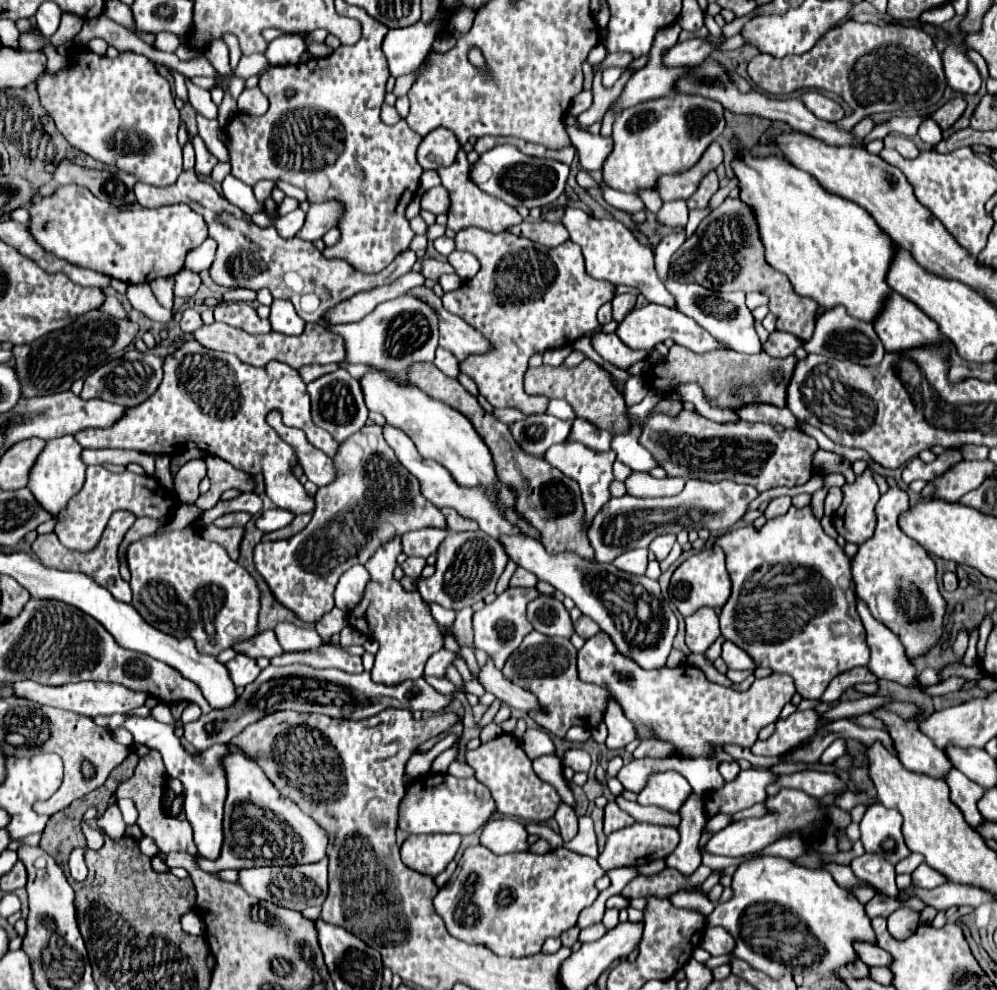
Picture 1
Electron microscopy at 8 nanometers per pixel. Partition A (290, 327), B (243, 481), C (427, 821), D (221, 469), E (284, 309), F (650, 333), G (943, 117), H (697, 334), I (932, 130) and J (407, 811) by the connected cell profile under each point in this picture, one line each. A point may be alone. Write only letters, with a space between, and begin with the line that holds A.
A E
B D
C J
F H
G
I

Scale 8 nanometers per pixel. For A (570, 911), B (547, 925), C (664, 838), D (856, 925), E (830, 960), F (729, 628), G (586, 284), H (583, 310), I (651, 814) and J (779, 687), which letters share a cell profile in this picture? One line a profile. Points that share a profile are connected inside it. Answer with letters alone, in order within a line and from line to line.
A B
C
D E
F
G H
I
J

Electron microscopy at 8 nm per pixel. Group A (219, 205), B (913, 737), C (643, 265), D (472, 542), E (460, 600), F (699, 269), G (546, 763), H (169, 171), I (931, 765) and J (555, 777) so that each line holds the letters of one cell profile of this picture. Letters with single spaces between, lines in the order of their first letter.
A
B I
C
D E
F
G J
H

